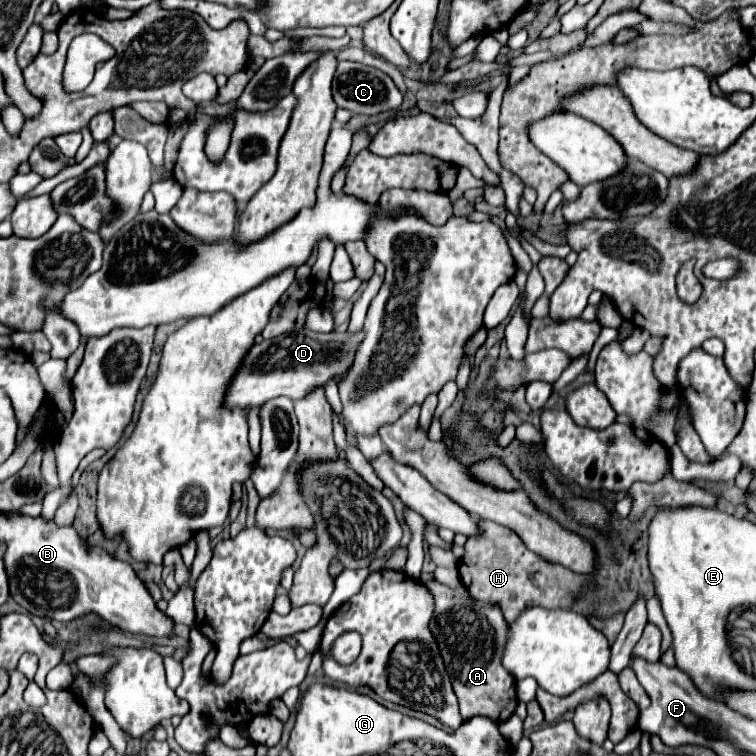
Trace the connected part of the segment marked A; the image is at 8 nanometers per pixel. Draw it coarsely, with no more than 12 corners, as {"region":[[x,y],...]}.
{"region":[[438,581],[432,633],[460,703],[504,723],[516,679],[496,603]]}

